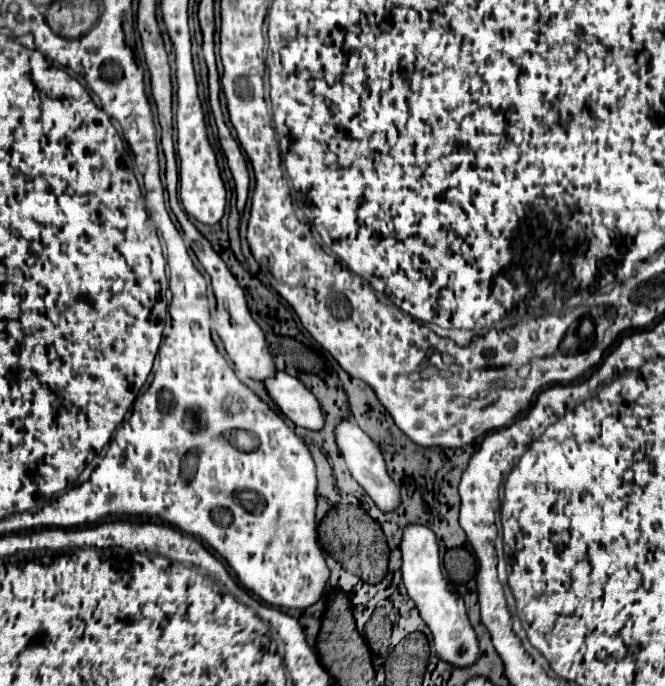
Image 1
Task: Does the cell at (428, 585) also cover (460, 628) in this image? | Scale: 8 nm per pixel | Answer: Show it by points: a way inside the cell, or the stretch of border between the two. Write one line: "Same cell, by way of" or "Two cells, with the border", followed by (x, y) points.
Same cell, by way of (441, 615)

